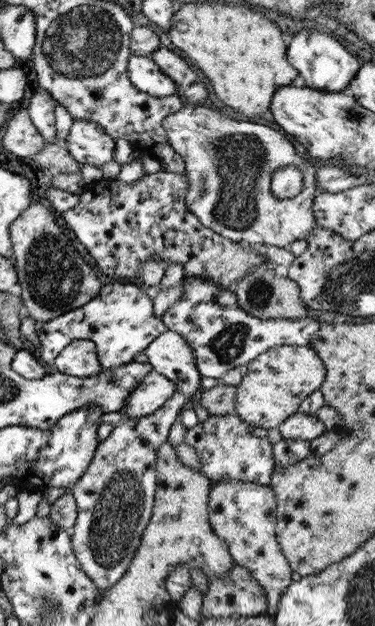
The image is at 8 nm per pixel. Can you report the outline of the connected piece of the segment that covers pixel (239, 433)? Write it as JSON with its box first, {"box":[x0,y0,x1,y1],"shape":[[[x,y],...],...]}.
{"box":[185,414,274,486],"shape":[[[208,414],[203,422],[197,422],[186,431],[185,443],[202,459],[200,473],[210,482],[240,480],[268,486],[274,468],[271,443],[266,437],[252,435],[250,426],[236,414]]]}

